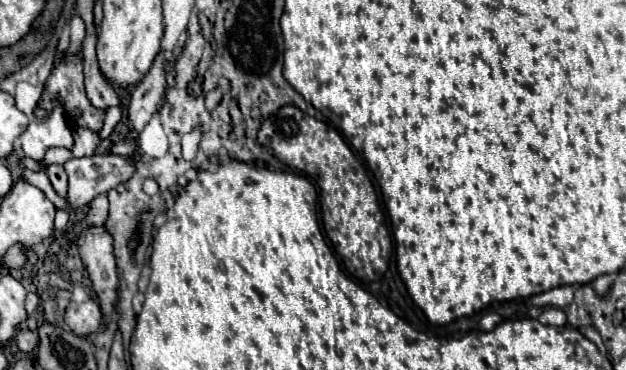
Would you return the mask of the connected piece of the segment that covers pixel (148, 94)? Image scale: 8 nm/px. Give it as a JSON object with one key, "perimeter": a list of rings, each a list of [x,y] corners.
{"perimeter":[[[156,56],[150,72],[142,78],[140,86],[134,88],[130,106],[128,106],[128,124],[130,130],[142,132],[148,120],[158,112],[166,90],[166,70],[162,66],[162,56]]]}

